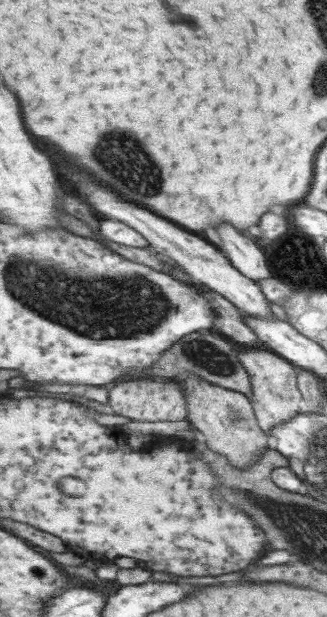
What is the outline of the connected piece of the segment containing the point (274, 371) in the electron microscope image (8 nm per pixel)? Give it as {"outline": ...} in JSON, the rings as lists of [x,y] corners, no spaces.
{"outline":[[[247,348],[237,351],[237,356],[249,372],[254,394],[252,405],[255,407],[259,429],[271,433],[277,424],[293,419],[303,404],[299,386],[296,383],[296,370],[289,361],[273,353],[271,349]]]}

